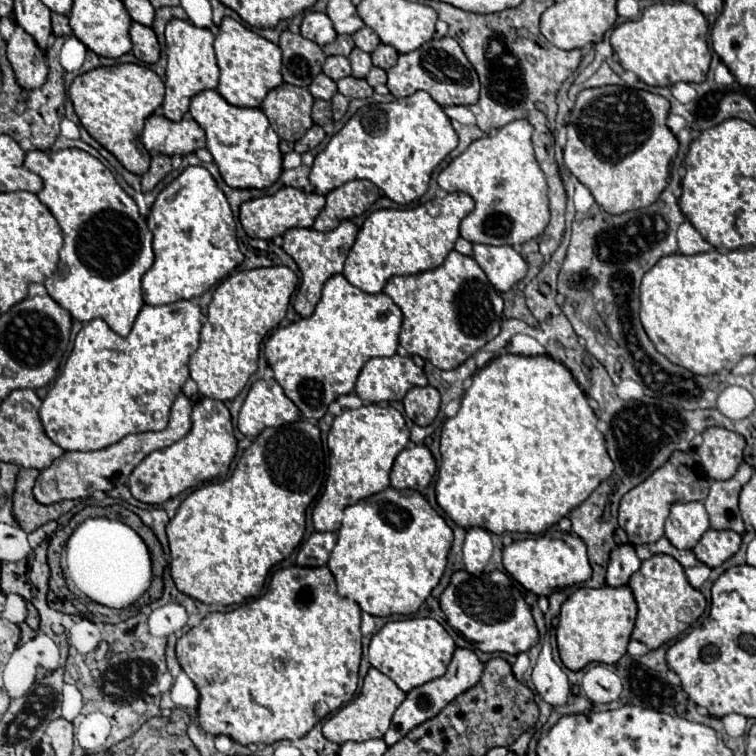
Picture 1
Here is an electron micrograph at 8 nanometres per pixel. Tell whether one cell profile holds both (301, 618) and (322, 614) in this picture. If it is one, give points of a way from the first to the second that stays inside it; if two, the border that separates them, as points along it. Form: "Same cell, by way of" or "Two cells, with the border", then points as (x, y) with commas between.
Same cell, by way of (311, 616)

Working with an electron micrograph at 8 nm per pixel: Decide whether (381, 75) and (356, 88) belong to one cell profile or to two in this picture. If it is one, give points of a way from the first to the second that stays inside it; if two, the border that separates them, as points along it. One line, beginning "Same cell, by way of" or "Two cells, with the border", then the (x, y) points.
Two cells, with the border (365, 79), (369, 83), (369, 86), (372, 86), (374, 89)

